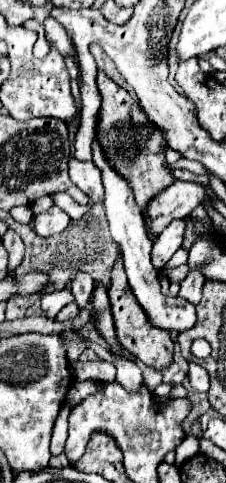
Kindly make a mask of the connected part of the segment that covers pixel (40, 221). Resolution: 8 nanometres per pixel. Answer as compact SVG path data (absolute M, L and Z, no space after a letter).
M52 206L50 210L38 214L34 218L34 230L38 236L54 236L54 234L60 234L62 230L66 230L70 222L70 216L60 210L58 206Z

